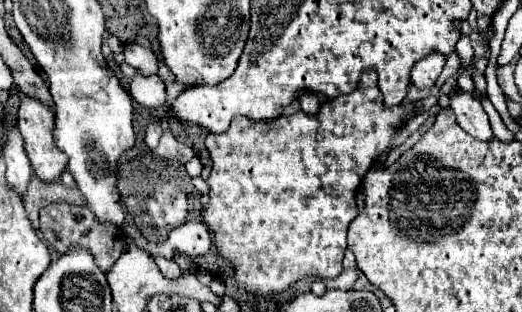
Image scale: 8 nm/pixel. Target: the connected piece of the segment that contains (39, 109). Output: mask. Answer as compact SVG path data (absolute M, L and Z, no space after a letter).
M24 96L20 102L20 110L18 110L18 126L26 144L26 154L30 158L32 170L34 174L38 174L38 178L46 180L46 182L54 182L56 178L60 178L62 170L66 168L66 154L62 154L52 138L50 138L50 128L52 128L52 120L54 120L54 112L40 100L32 98L32 96Z

